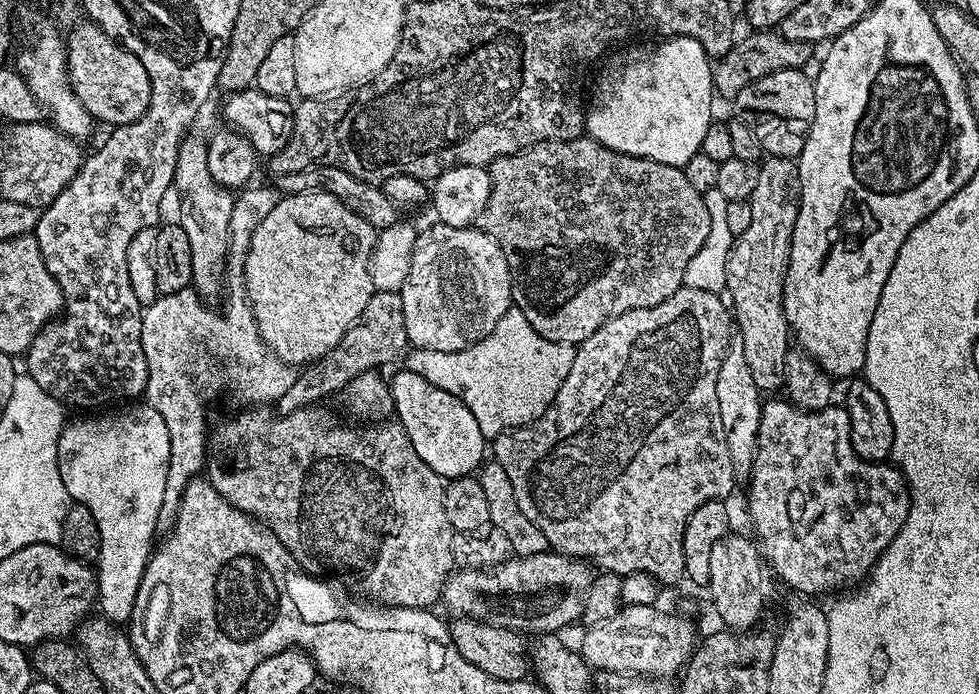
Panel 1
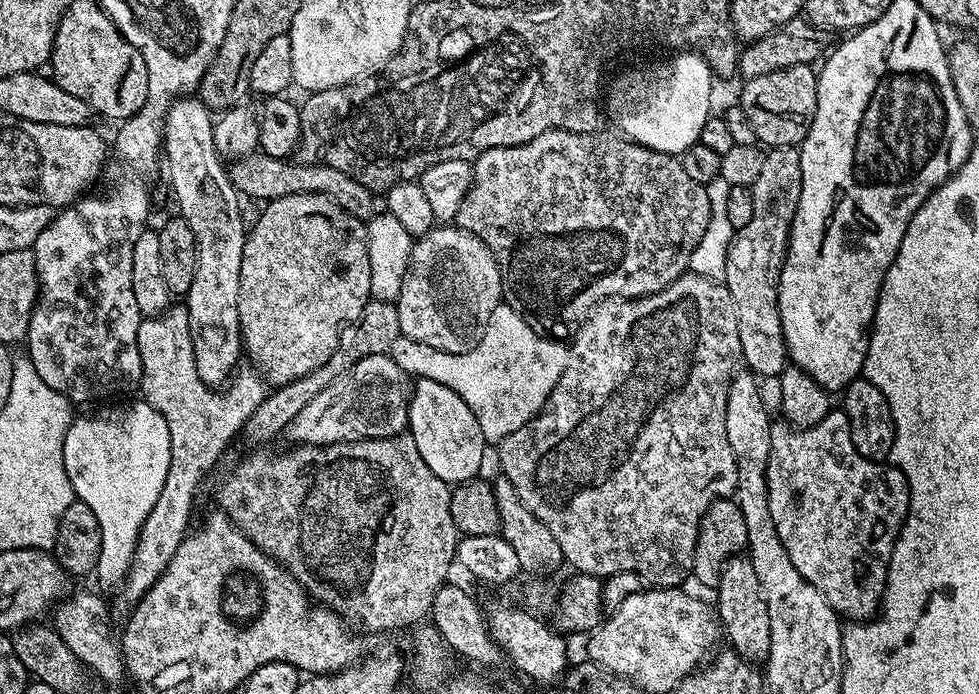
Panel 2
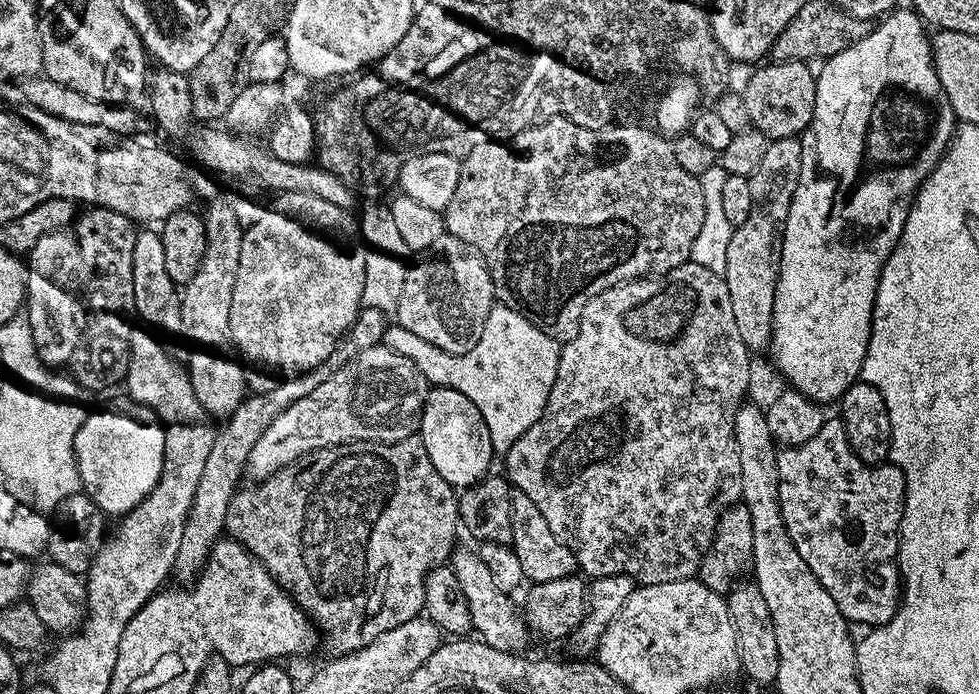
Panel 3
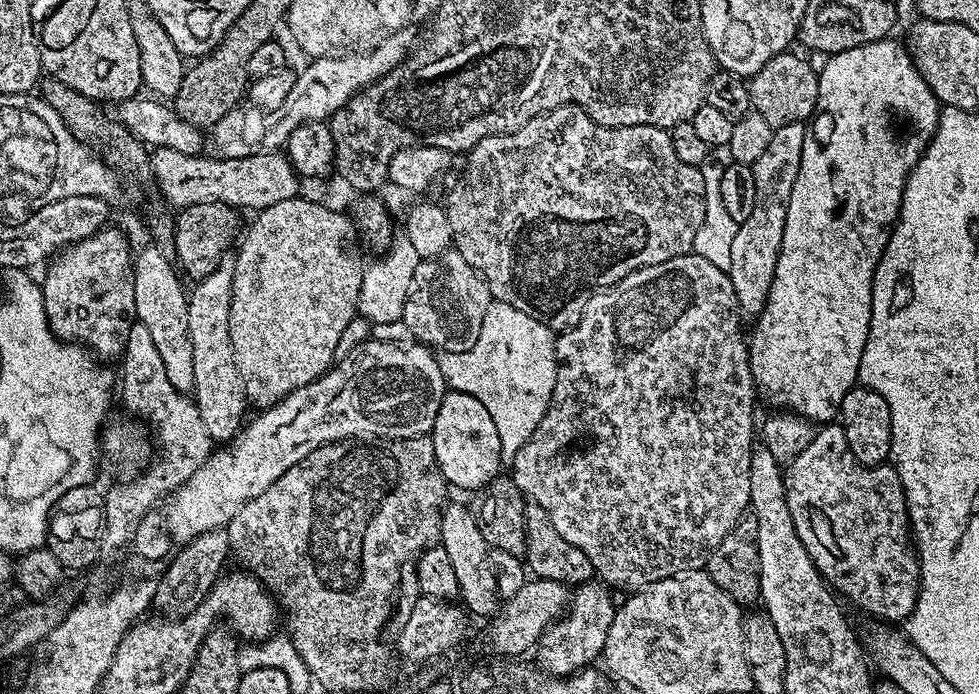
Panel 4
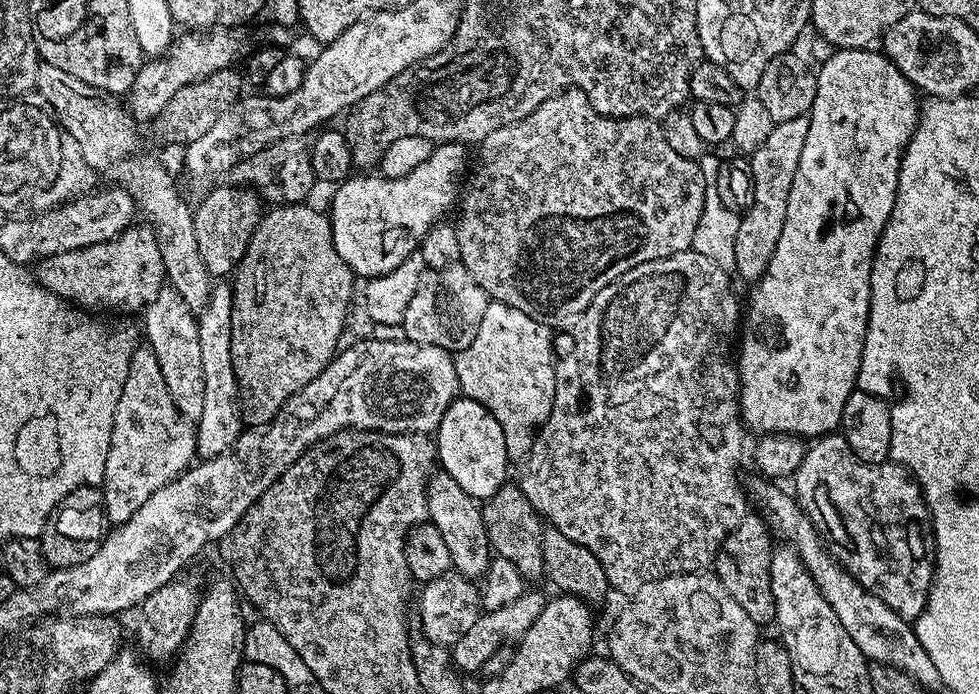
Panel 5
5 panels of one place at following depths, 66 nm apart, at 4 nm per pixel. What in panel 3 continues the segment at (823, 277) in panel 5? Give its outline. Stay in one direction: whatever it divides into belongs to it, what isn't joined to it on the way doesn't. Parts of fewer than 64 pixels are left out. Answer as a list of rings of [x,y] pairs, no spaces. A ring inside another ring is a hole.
[[[893,10],[879,21],[854,46],[842,50],[838,54],[827,57],[818,68],[816,76],[816,97],[814,98],[814,114],[808,129],[802,133],[802,174],[798,174],[798,190],[794,190],[794,202],[790,202],[790,214],[786,218],[782,250],[780,251],[780,273],[774,290],[774,322],[772,323],[772,342],[770,353],[776,359],[776,368],[788,379],[787,383],[803,394],[825,406],[839,401],[846,394],[851,384],[860,380],[862,362],[866,358],[866,350],[872,333],[872,315],[876,291],[880,281],[882,266],[886,266],[886,258],[900,241],[908,210],[912,207],[912,199],[922,182],[938,166],[944,152],[952,143],[952,133],[958,127],[954,110],[950,106],[950,98],[946,98],[946,90],[938,78],[938,70],[932,61],[932,41],[926,31],[926,25],[915,11],[900,12]]]

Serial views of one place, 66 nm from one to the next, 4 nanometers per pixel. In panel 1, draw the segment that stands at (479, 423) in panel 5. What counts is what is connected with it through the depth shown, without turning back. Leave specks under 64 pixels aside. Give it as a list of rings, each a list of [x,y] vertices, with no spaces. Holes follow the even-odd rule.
[[[402,368],[391,376],[389,388],[397,421],[406,429],[418,456],[441,479],[473,475],[481,467],[485,459],[486,438],[479,429],[474,414],[467,410],[461,399],[455,398],[449,391],[440,390],[433,383],[427,382],[426,378],[407,368]]]

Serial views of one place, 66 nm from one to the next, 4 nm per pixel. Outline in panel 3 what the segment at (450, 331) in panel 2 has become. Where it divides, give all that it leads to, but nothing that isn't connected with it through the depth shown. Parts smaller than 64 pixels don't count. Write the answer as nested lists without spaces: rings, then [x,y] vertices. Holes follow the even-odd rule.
[[[447,234],[427,255],[417,260],[420,261],[416,265],[413,263],[406,274],[406,286],[402,286],[402,298],[398,298],[394,313],[395,323],[418,334],[418,338],[430,342],[430,346],[438,350],[446,350],[450,354],[466,354],[474,350],[474,346],[478,346],[478,338],[482,338],[482,326],[486,326],[486,318],[496,300],[496,287],[484,260],[471,251],[468,245]]]

